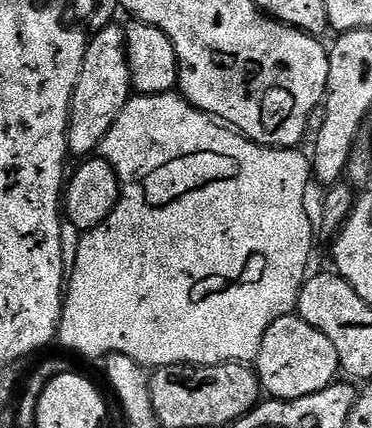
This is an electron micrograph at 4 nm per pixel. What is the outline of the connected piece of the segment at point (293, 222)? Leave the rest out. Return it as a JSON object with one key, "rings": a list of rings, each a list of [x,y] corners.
{"rings":[[[167,93],[164,95],[140,95],[135,94],[124,105],[124,109],[120,113],[120,117],[116,117],[116,121],[108,129],[108,133],[104,137],[100,148],[101,158],[107,159],[114,167],[114,172],[118,175],[118,203],[112,209],[112,213],[100,225],[96,225],[92,230],[85,232],[81,236],[82,239],[78,243],[78,248],[72,251],[72,266],[68,271],[68,282],[64,287],[64,298],[62,301],[62,320],[58,326],[59,344],[63,343],[70,351],[75,351],[78,355],[87,355],[90,359],[101,360],[108,355],[123,355],[124,357],[132,357],[132,361],[141,363],[147,369],[157,369],[159,367],[167,367],[168,365],[176,365],[177,363],[193,363],[195,367],[211,367],[212,365],[220,365],[221,363],[245,363],[253,364],[260,353],[260,341],[264,341],[264,333],[268,329],[268,325],[272,325],[272,321],[276,321],[280,317],[291,314],[297,308],[298,294],[303,283],[308,278],[308,270],[306,266],[310,263],[310,254],[314,251],[314,231],[316,235],[316,227],[310,224],[310,215],[306,212],[306,190],[312,184],[312,163],[309,158],[306,159],[301,155],[301,150],[293,147],[262,147],[258,143],[253,143],[250,139],[245,139],[243,135],[239,135],[237,131],[223,125],[221,122],[215,121],[211,116],[199,111],[182,98],[178,93]]]}

